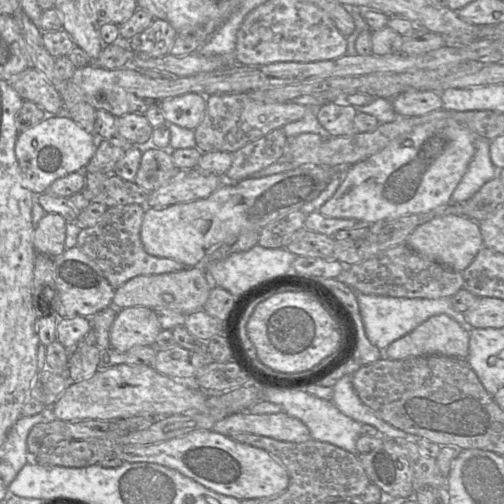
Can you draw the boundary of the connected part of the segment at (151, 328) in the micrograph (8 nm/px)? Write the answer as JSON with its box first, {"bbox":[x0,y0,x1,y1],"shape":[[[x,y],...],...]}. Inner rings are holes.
{"bbox":[110,306,161,353],"shape":[[[143,306],[122,308],[110,327],[110,347],[125,353],[134,346],[151,346],[161,331],[154,309]]]}

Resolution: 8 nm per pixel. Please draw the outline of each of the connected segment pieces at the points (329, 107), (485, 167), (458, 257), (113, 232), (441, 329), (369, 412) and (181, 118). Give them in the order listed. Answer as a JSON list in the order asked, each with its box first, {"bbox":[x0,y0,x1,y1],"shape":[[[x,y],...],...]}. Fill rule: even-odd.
[{"bbox":[316,102,357,137],"shape":[[[332,102],[321,105],[316,109],[319,123],[332,137],[356,133],[354,118],[357,113],[357,109],[352,105],[343,106]]]},{"bbox":[452,138,499,202],"shape":[[[476,138],[475,154],[452,194],[452,202],[468,200],[486,182],[497,176],[499,169],[494,166],[490,158],[490,141],[486,138]]]},{"bbox":[406,215,484,272],"shape":[[[463,215],[435,217],[418,227],[407,238],[406,244],[417,253],[462,272],[484,246],[480,224]]]},{"bbox":[77,204,187,289],"shape":[[[127,204],[109,207],[92,227],[84,228],[77,238],[77,245],[99,267],[114,289],[140,275],[173,273],[187,267],[173,259],[148,254],[141,241],[140,231],[146,206]]]},{"bbox":[383,314,469,360],"shape":[[[446,314],[435,315],[391,343],[383,351],[383,358],[399,360],[430,355],[467,358],[469,331]]]},{"bbox":[332,375,419,442],"shape":[[[345,375],[333,386],[332,402],[346,416],[361,423],[374,426],[383,438],[403,438],[410,442],[418,442],[419,436],[404,432],[381,419],[370,407],[365,405],[352,385],[352,375]]]},{"bbox":[159,93,206,130],"shape":[[[187,93],[166,99],[159,106],[167,123],[195,130],[204,116],[206,98],[199,93]]]}]

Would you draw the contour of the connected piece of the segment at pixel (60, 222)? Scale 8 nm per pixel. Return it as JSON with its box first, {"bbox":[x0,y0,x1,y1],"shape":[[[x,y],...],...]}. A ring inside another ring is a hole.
{"bbox":[33,213,66,258],"shape":[[[47,213],[34,227],[33,245],[37,253],[51,258],[65,249],[66,220],[57,213]]]}

